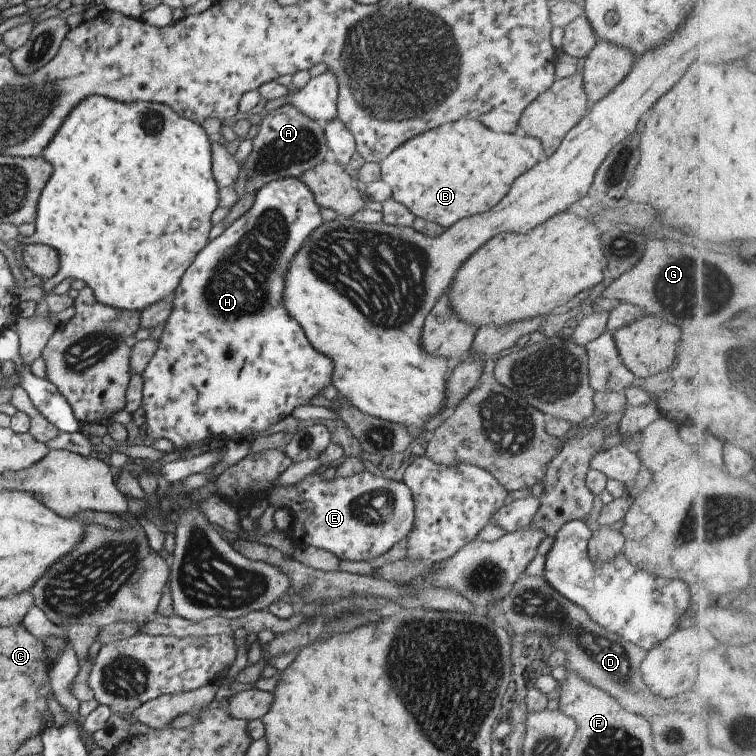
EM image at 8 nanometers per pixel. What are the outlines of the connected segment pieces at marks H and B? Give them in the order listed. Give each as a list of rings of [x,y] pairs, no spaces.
[[[297,176],[269,181],[267,184],[257,187],[253,206],[235,222],[226,226],[223,232],[214,240],[207,241],[206,245],[195,255],[193,262],[187,266],[174,290],[172,309],[160,334],[159,346],[140,374],[142,376],[141,405],[145,412],[145,420],[147,420],[144,425],[146,439],[167,438],[177,447],[174,451],[186,449],[199,442],[202,438],[207,438],[207,436],[248,439],[255,436],[253,435],[254,432],[263,432],[263,430],[269,428],[270,424],[286,416],[291,416],[291,411],[295,406],[307,405],[309,398],[313,398],[315,394],[319,394],[318,392],[323,386],[330,384],[330,376],[332,375],[331,361],[326,356],[315,352],[315,349],[305,338],[303,329],[281,306],[283,272],[285,272],[287,265],[290,264],[294,254],[298,252],[300,246],[305,242],[309,233],[322,223],[319,209],[313,193]]]
[[[459,120],[423,132],[391,151],[379,163],[380,179],[391,188],[391,199],[405,206],[415,217],[424,218],[446,229],[462,218],[495,206],[507,194],[513,180],[542,158],[542,144],[539,139],[517,134],[497,134],[475,120]]]

